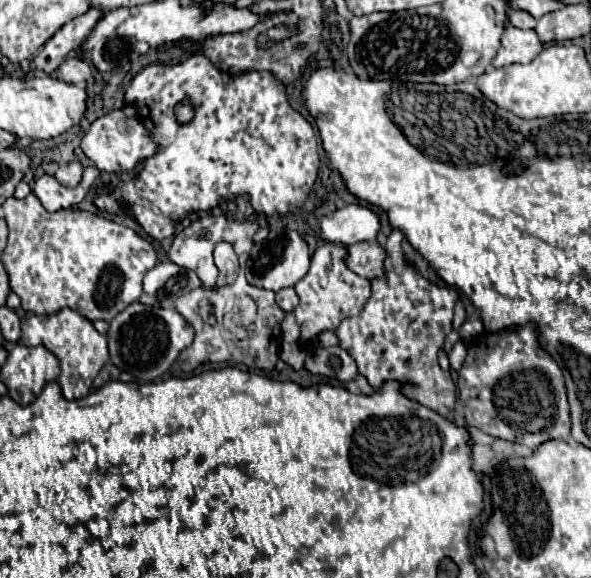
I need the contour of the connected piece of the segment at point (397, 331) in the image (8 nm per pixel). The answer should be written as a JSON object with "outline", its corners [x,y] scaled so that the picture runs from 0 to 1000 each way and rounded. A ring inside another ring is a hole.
{"outline":[[[665,398],[651,422],[651,471],[628,484],[628,516],[601,550],[580,554],[580,574],[570,578],[577,602],[584,602],[604,626],[607,647],[621,654],[631,675],[641,675],[651,661],[679,661],[679,678],[736,709],[746,720],[760,720],[773,692],[773,671],[760,651],[743,637],[739,616],[750,602],[753,581],[763,574],[766,522],[773,505],[766,498],[743,498],[719,484],[706,467],[692,464],[682,446],[684,405]]]}

